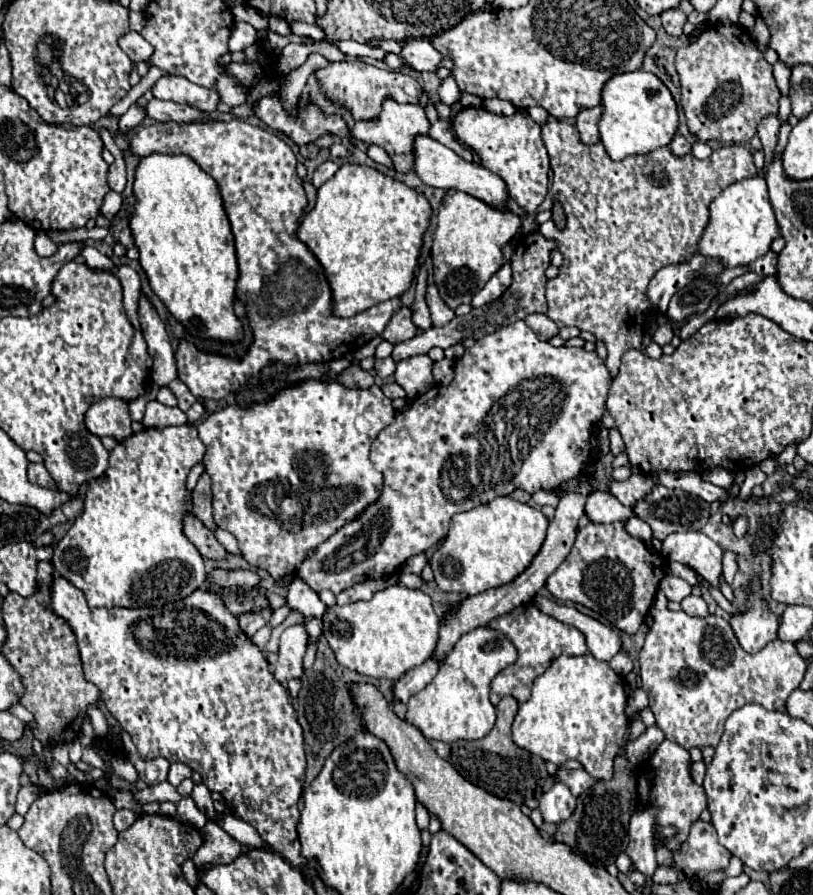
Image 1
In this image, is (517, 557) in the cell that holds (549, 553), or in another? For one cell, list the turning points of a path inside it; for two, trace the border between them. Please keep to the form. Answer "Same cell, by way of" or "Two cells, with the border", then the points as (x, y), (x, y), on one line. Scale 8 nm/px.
Two cells, with the border (468, 596), (475, 596), (490, 588), (497, 588), (498, 586), (508, 584), (516, 576), (522, 574), (542, 547), (543, 541), (546, 539), (549, 521)

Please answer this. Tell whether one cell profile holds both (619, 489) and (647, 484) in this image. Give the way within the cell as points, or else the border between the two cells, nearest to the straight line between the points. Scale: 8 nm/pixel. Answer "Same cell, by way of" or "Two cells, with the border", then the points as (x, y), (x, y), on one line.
Same cell, by way of (633, 489)

